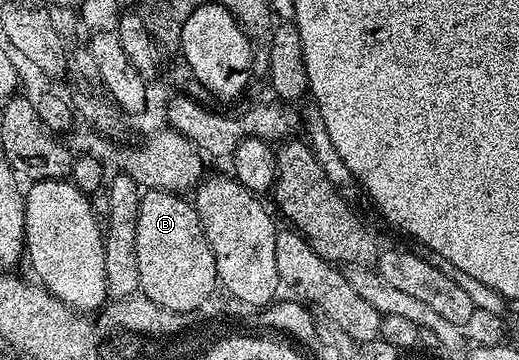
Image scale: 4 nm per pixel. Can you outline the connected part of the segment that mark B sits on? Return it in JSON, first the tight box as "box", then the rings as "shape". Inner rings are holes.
{"box":[136,190,216,314],"shape":[[[150,190],[142,196],[136,218],[136,254],[141,295],[176,314],[176,292],[192,292],[192,282],[213,282],[216,258],[202,229],[198,209],[173,192]]]}

